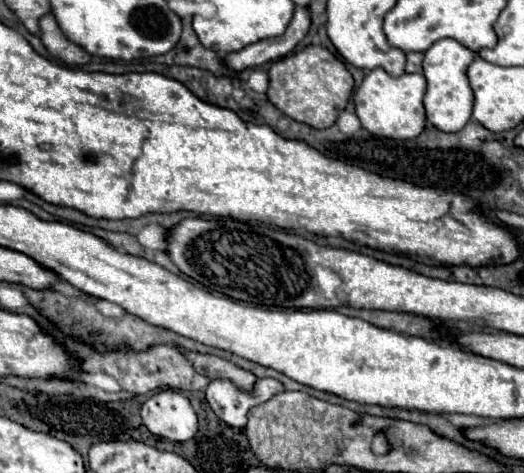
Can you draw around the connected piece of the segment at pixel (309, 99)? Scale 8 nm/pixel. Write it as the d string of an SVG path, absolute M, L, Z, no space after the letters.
M307 46L301 52L293 52L269 68L269 90L267 98L285 116L303 122L311 128L329 128L335 124L339 112L347 106L353 92L353 76L323 46Z

